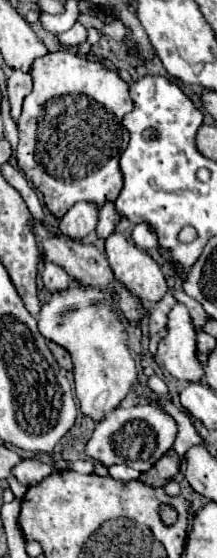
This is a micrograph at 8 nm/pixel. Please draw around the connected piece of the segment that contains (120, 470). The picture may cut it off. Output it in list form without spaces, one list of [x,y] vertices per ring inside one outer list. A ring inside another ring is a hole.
[[[113,465],[111,469],[109,469],[109,475],[113,477],[113,479],[121,479],[121,481],[131,481],[131,479],[139,479],[139,471],[135,471],[135,469],[131,469],[131,467],[127,467],[127,465]]]

